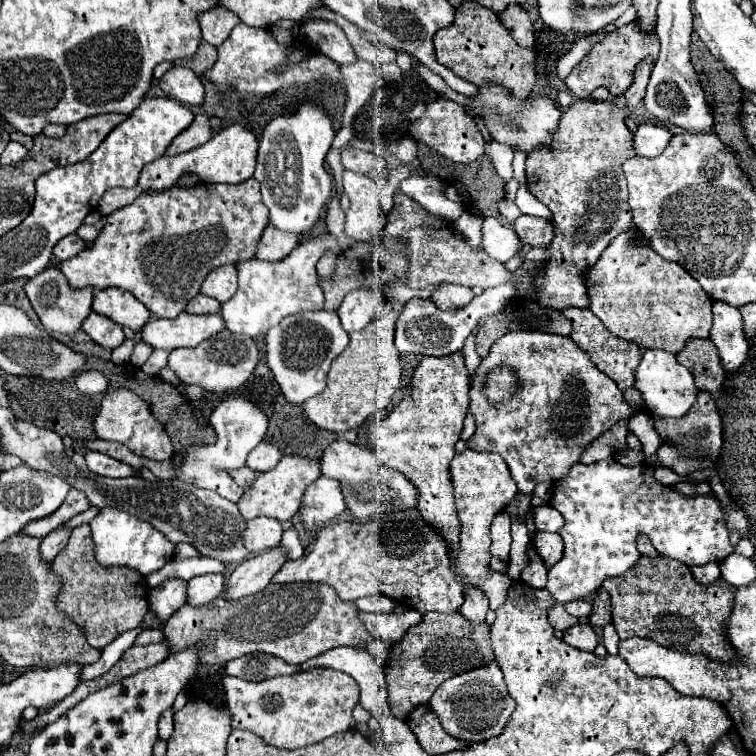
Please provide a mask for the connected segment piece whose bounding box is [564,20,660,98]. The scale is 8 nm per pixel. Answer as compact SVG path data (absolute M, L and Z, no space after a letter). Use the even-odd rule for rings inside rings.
M634 20L612 32L606 32L606 36L592 46L592 50L578 62L578 66L574 66L574 70L566 76L564 82L570 88L570 92L578 98L588 98L592 90L598 86L606 86L612 94L622 96L634 82L634 72L638 64L644 60L656 62L658 52L660 52L660 42L658 42L656 30L642 32L640 24L636 24Z

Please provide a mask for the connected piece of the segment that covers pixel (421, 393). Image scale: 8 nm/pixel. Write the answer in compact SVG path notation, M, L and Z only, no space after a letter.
M454 352L442 358L424 356L412 376L410 394L368 432L368 440L380 462L398 470L416 486L418 512L428 524L444 534L452 552L456 552L460 530L448 464L456 454L454 444L460 438L462 424L468 414L468 388L470 372L464 364L462 352Z

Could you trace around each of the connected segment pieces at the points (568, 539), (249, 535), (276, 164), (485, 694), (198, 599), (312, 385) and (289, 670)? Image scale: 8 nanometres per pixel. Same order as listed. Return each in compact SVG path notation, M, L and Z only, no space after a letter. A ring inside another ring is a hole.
M606 458L596 464L576 464L564 480L554 482L550 506L554 506L566 522L558 530L558 534L564 538L564 556L558 564L552 566L552 570L548 570L546 588L560 604L566 604L568 600L582 600L594 594L606 578L620 576L628 568L632 568L632 564L636 564L640 556L636 550L636 532L648 534L660 554L684 562L686 566L722 562L728 554L734 552L734 546L730 544L730 536L722 520L722 510L716 500L706 496L686 498L674 488L662 486L652 472L654 470L650 466L626 468L620 466L614 458Z
M258 516L246 522L242 540L252 554L260 554L260 552L266 552L268 548L274 548L282 540L282 532L284 530L278 520Z
M300 102L298 110L278 114L264 126L254 178L260 182L262 200L270 210L270 224L286 232L304 234L318 222L332 192L332 178L324 168L332 140L332 120L314 102Z
M496 662L444 680L434 692L430 706L438 714L442 728L450 736L466 742L484 742L492 736L498 736L504 730L510 714L514 712L514 700L506 692L504 676Z
M202 574L188 580L186 602L192 606L204 606L224 594L224 576L222 574Z
M308 310L286 316L280 320L280 324L266 332L266 362L284 398L290 404L302 404L326 388L326 374L330 364L346 346L348 334L344 332L336 312Z
M244 654L226 664L226 674L236 676L248 682L262 682L282 674L296 674L300 666L288 664L278 656L272 654Z

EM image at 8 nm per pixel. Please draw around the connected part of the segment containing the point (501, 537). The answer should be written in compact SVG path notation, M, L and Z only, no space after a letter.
M500 512L496 514L494 522L492 522L492 554L502 558L502 560L508 560L508 552L510 552L510 518L506 512Z

